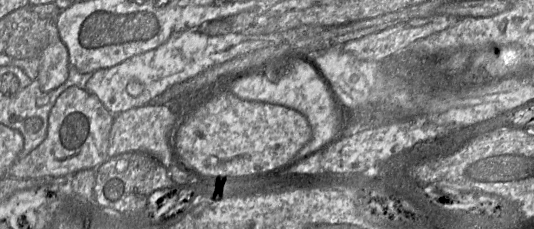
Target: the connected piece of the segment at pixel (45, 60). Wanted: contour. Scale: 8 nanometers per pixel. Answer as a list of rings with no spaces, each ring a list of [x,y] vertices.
[[[54,19],[47,23],[49,44],[39,56],[40,66],[37,80],[43,92],[47,93],[62,85],[69,75],[69,55],[61,41]]]

